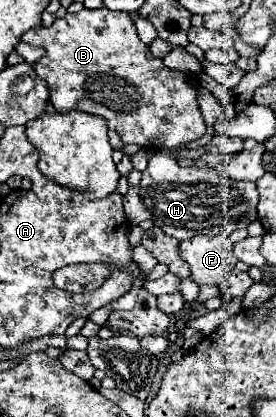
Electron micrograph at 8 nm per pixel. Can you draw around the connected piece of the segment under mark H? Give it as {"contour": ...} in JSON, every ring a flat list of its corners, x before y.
{"contour":[[155,151,149,157,147,169,143,171,141,185,135,189,129,189,129,193,123,199,125,215,131,221,131,225,139,225,145,219,155,221,167,235,185,241,193,237,195,233,201,233,203,229,211,229,221,223,235,223,239,229,249,227,257,219,257,203,259,193,255,189,255,183,251,181,233,181,227,175,223,175,219,169,199,169,199,167,179,167,177,161,169,155,169,151]]}

